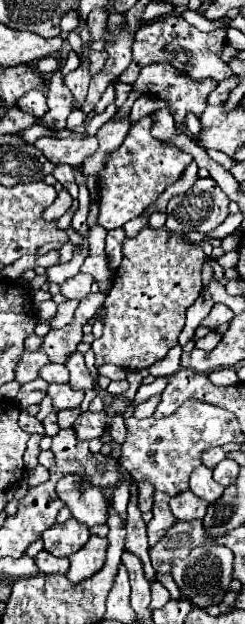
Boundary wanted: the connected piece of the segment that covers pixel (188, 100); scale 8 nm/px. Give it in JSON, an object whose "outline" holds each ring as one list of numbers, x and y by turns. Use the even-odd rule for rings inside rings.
{"outline":[[154,63,154,65,146,65,146,67,140,71,140,75,138,75,136,83,134,83,134,89,136,89,136,91,142,91,142,93,148,93,148,95,152,95,152,97,156,97,156,99,168,101,168,103,170,103,170,111,174,113,174,119,176,119,176,127,178,127,178,131,182,131,180,125,184,123,186,113,192,111,192,113,200,115,200,113,206,109,206,97,216,89,216,85,218,85,218,83,212,81,212,79,192,81,190,77,182,75,180,71,176,71,176,69,174,69,172,65,168,65,168,63]]}

